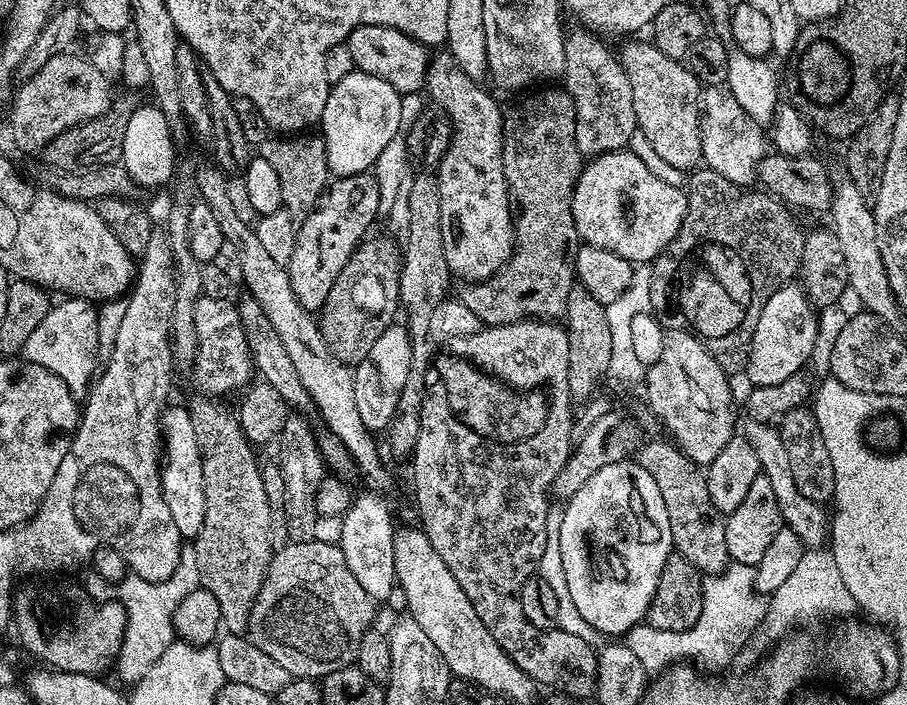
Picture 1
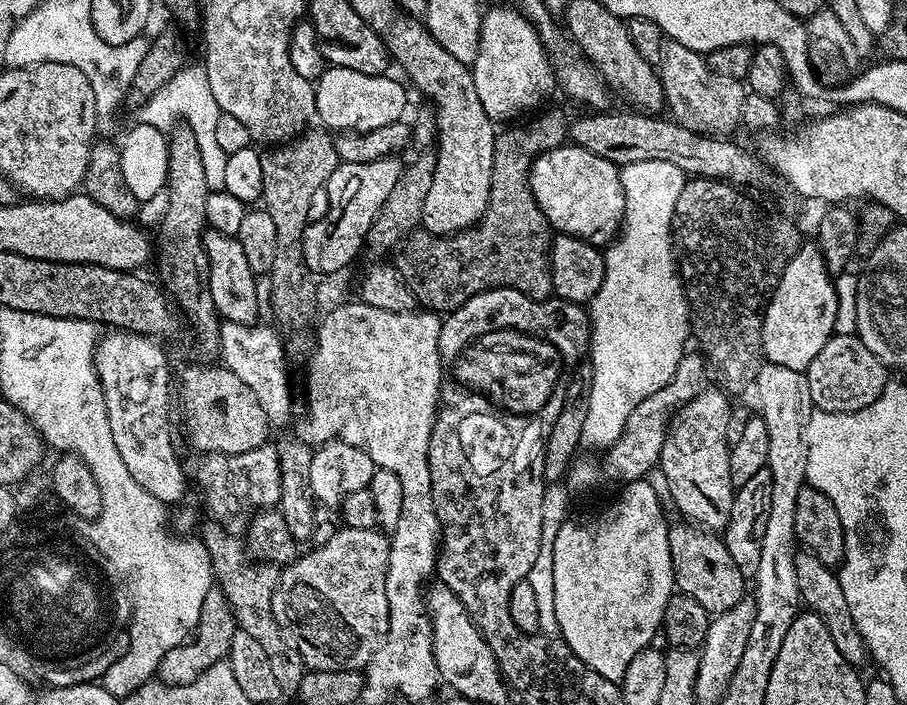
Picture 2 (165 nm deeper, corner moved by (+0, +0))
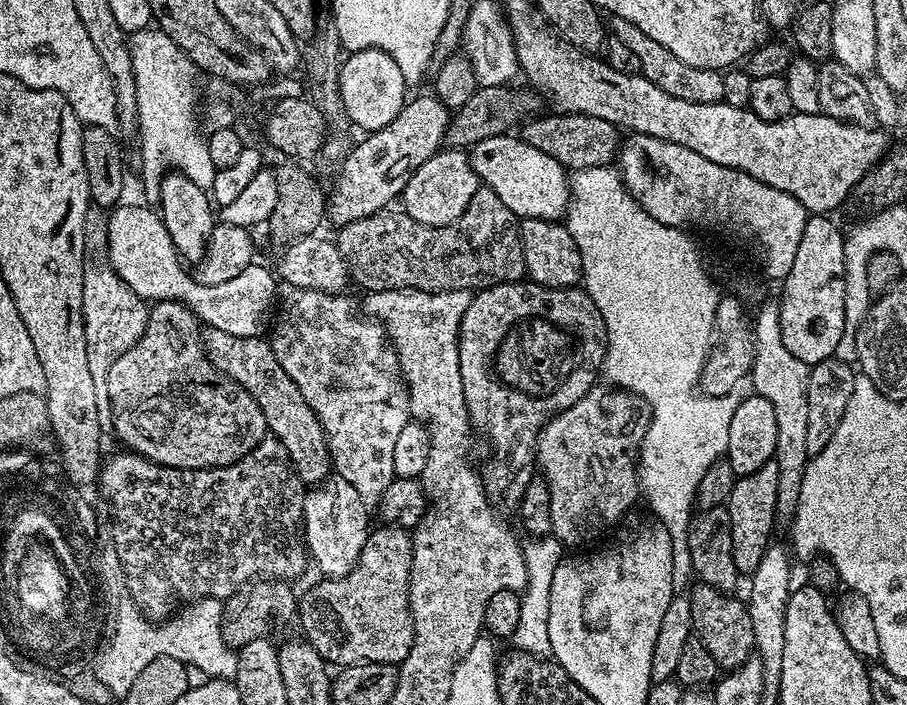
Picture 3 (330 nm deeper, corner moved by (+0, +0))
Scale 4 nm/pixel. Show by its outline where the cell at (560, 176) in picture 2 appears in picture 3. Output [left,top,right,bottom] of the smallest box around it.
[468,135,570,221]

